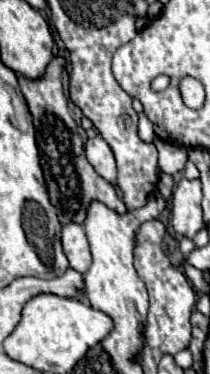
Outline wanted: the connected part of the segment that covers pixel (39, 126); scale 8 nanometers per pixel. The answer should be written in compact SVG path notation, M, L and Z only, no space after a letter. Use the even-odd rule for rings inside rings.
M54 57L42 79L28 81L26 77L18 77L20 91L34 117L36 145L40 149L40 165L44 169L44 181L48 185L48 197L50 197L52 205L56 205L56 213L58 213L62 225L66 225L66 223L82 225L88 215L90 201L100 201L100 203L108 205L110 209L116 209L116 213L124 215L124 213L128 213L128 209L124 209L124 201L120 201L120 197L116 195L116 189L94 171L94 167L88 163L88 159L84 155L84 139L80 137L78 127L68 111L68 101L64 97L62 81L60 81L62 79L60 69L62 69L62 77L64 77L64 73L66 73L64 59Z

